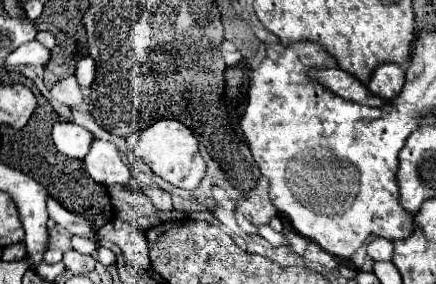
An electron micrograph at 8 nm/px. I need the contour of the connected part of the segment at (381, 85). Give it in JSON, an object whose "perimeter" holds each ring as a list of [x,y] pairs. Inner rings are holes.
{"perimeter":[[[382,63],[374,69],[368,89],[384,99],[396,99],[404,87],[404,69],[396,63]]]}

